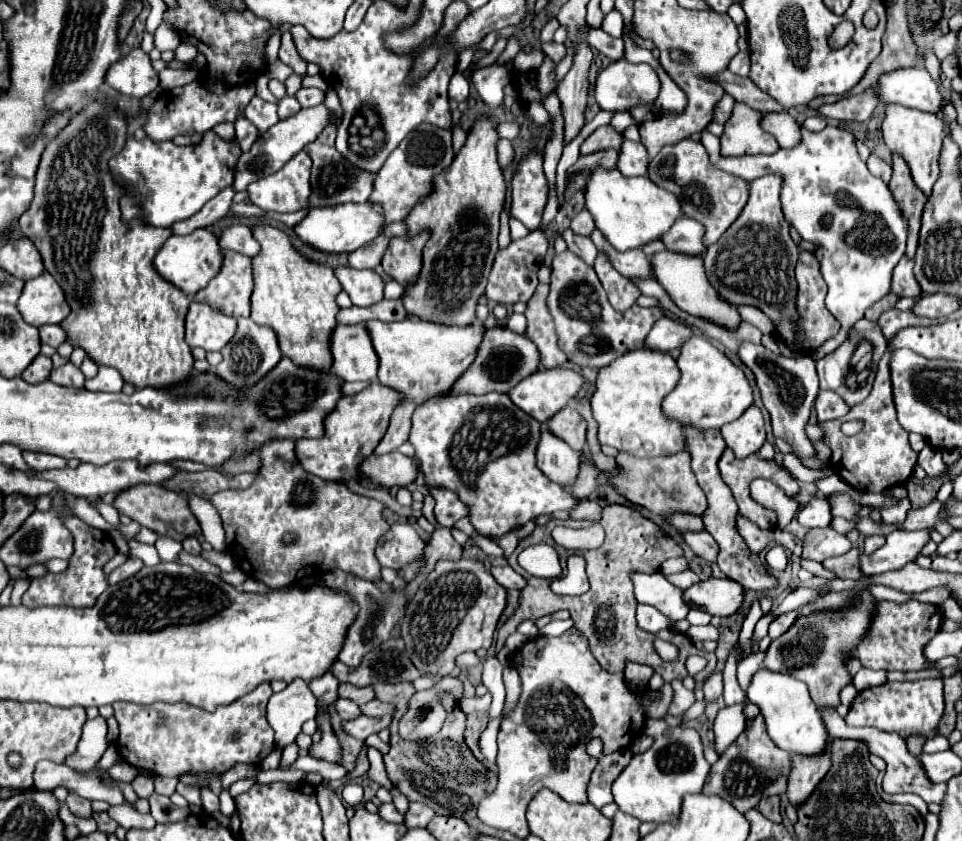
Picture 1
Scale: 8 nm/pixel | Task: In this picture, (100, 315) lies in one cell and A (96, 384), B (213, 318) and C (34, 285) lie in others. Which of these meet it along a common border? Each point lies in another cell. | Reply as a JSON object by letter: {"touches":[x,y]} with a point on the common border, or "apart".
{"A":{"touches":[116,369]},"B":{"touches":[184,326]},"C":{"touches":[62,291]}}

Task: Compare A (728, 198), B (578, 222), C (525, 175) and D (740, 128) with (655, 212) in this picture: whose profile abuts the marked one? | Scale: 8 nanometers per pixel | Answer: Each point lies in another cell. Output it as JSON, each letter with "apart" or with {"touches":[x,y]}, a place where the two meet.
{"A":{"touches":[668,191]},"B":{"touches":[592,217]},"C":"apart","D":"apart"}

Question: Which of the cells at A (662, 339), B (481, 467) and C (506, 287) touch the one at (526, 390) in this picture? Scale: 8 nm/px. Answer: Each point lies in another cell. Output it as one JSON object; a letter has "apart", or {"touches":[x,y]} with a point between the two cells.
{"A":"apart","B":{"touches":[524,411]},"C":"apart"}

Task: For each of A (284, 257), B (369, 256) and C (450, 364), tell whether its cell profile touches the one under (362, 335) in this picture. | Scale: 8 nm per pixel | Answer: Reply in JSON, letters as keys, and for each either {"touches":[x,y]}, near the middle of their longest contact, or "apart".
{"A":{"touches":[330,348]},"B":"apart","C":{"touches":[373,348]}}

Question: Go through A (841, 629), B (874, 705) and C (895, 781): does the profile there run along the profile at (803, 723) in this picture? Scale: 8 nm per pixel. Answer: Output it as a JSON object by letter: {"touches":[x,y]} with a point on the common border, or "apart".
{"A":{"touches":[800,681]},"B":"apart","C":{"touches":[824,724]}}

